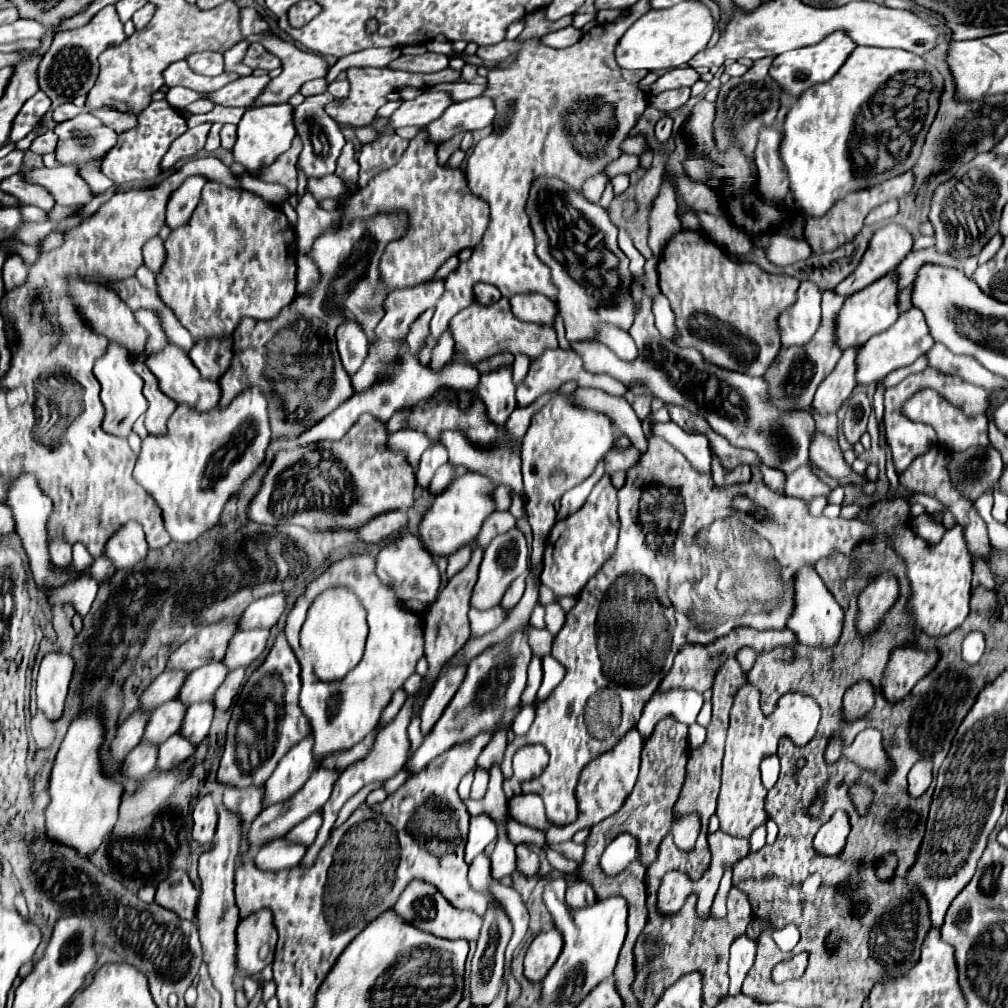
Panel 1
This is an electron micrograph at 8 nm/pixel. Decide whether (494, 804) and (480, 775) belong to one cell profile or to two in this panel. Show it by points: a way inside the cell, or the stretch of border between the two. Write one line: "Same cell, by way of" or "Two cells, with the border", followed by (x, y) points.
Two cells, with the border (470, 798), (472, 800), (479, 800), (485, 797), (489, 784), (488, 772)

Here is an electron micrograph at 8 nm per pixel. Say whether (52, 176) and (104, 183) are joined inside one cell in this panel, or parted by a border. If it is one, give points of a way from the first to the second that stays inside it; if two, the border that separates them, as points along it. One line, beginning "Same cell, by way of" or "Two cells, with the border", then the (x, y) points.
Two cells, with the border (77, 170), (78, 176), (81, 176), (87, 182), (87, 185), (89, 185), (90, 190), (92, 191), (92, 194), (94, 194), (94, 196)

